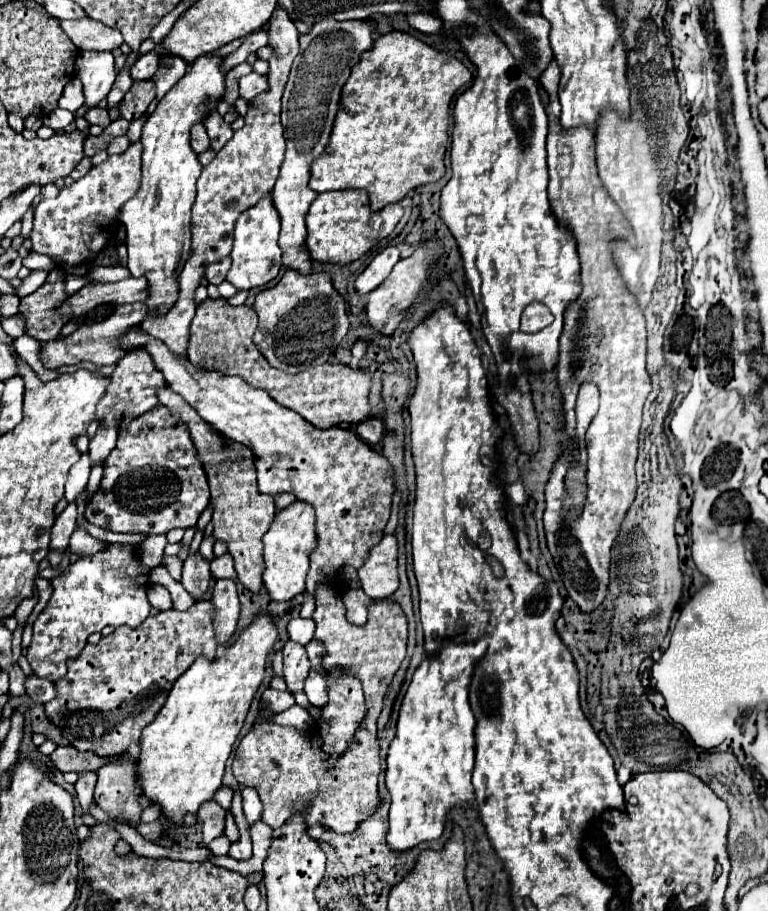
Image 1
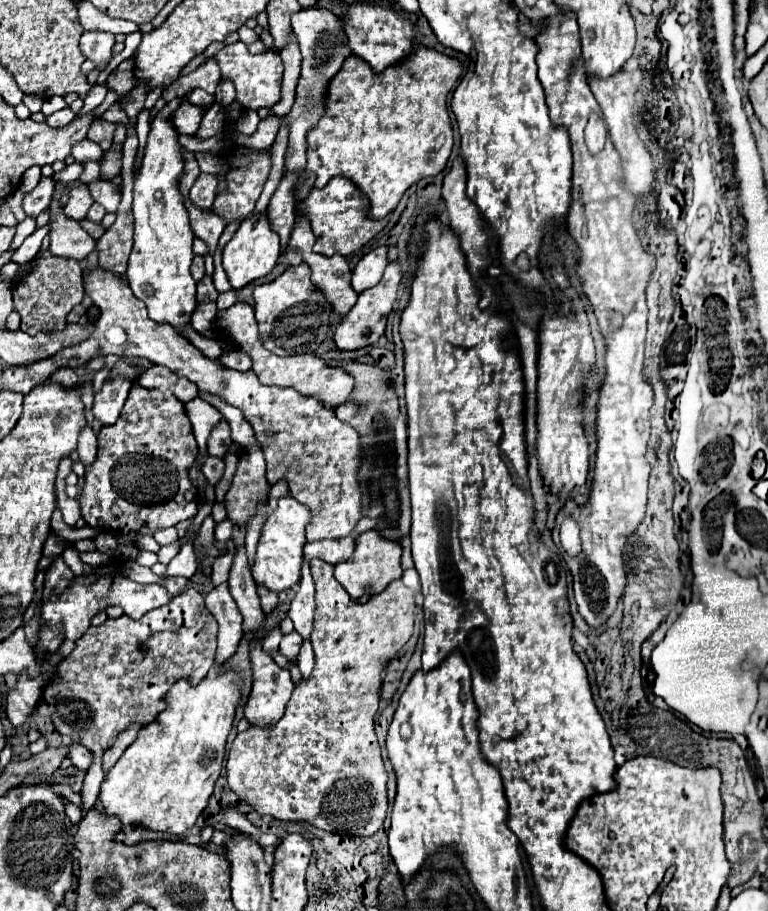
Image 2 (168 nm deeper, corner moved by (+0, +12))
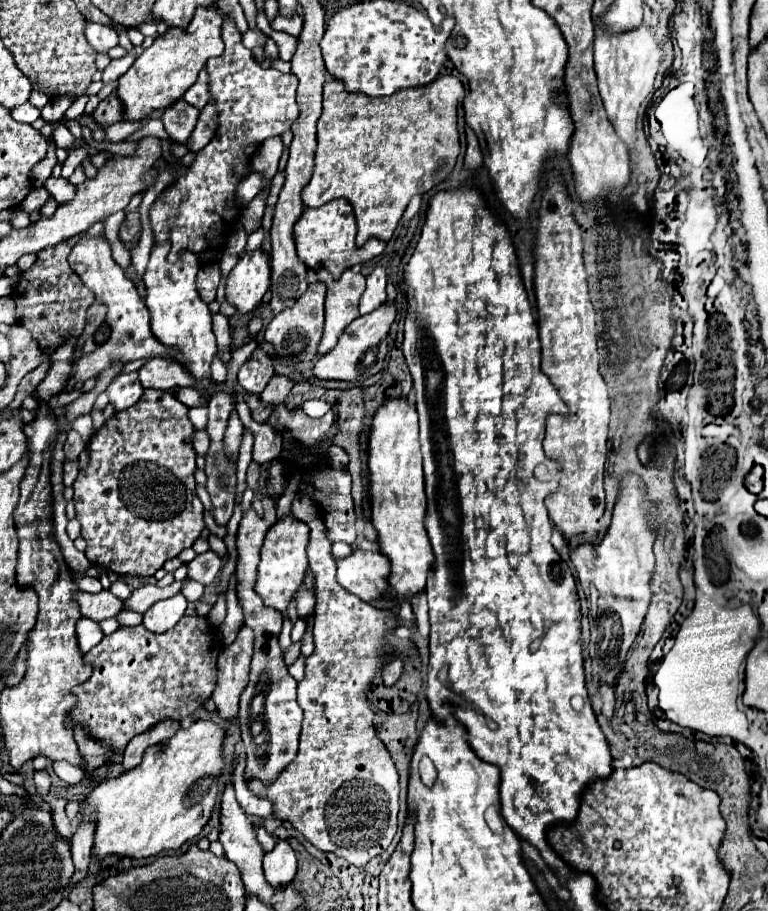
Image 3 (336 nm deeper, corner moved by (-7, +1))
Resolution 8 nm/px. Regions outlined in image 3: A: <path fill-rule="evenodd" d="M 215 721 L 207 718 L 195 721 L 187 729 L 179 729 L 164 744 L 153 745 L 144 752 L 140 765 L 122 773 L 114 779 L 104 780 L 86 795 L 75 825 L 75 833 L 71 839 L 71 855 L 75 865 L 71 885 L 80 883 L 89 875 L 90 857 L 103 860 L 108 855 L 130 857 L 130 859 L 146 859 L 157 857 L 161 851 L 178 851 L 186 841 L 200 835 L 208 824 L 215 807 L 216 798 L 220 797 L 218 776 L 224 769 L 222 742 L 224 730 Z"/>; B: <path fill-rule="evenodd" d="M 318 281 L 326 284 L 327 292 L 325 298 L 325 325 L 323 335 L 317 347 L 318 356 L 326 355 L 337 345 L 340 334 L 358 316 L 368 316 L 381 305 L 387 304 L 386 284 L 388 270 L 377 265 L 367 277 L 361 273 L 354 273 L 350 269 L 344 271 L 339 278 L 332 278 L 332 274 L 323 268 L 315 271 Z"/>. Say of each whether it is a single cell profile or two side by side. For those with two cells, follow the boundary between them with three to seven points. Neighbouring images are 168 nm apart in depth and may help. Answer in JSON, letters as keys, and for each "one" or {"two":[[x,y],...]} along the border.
{"A":{"two":[[78,823],[90,821],[94,825],[91,848],[93,853]]},"B":{"two":[[367,277],[365,279],[365,288],[358,301],[359,315]]}}

